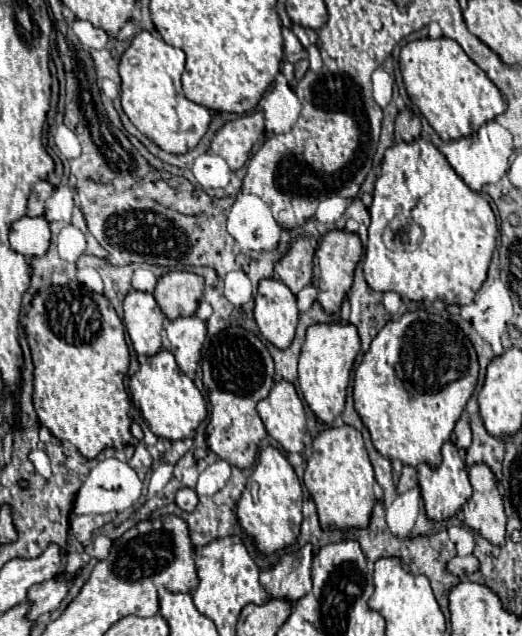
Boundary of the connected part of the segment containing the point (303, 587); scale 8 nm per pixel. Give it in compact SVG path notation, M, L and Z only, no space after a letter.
M304 545L300 551L292 555L284 555L282 561L260 573L260 583L266 587L270 599L286 599L288 603L296 603L302 595L310 593L312 587L312 545Z

